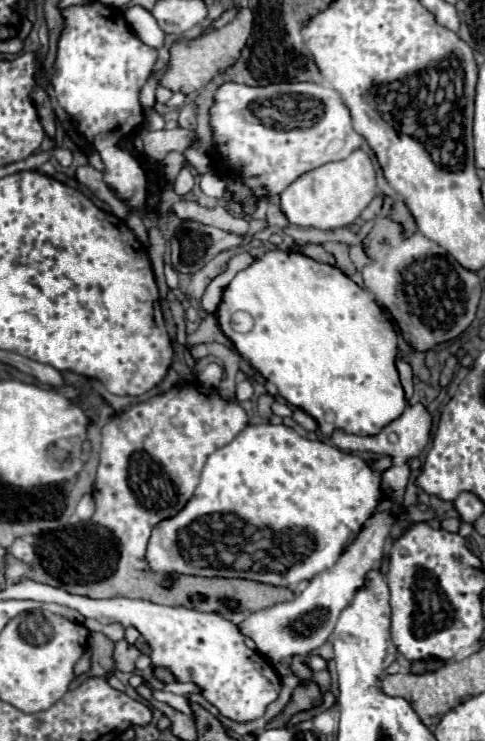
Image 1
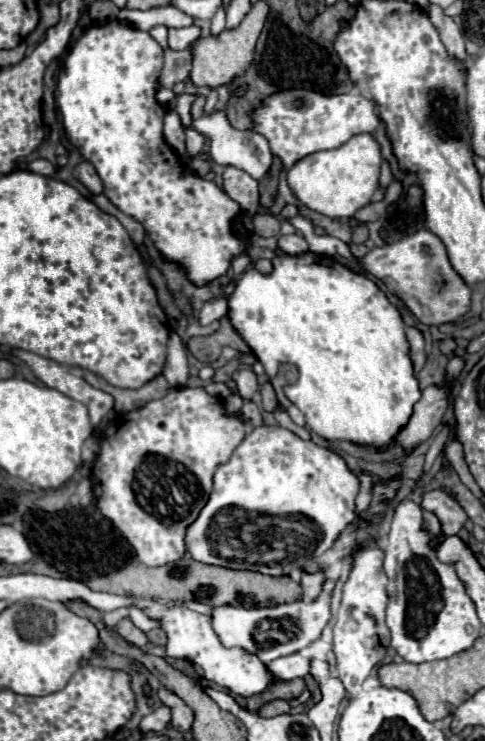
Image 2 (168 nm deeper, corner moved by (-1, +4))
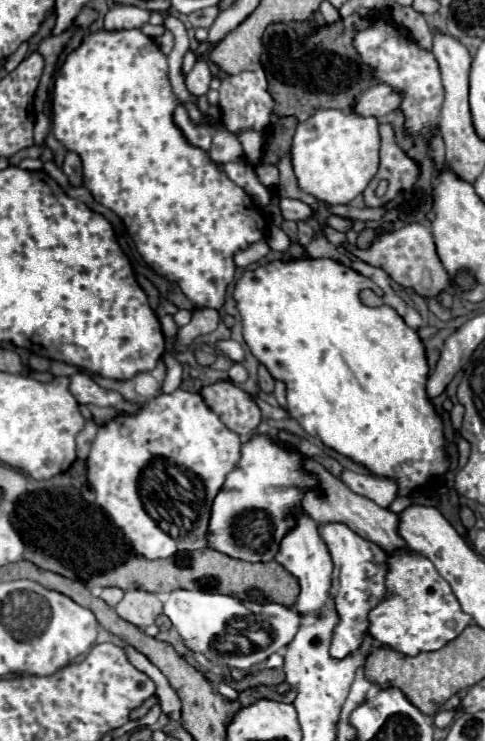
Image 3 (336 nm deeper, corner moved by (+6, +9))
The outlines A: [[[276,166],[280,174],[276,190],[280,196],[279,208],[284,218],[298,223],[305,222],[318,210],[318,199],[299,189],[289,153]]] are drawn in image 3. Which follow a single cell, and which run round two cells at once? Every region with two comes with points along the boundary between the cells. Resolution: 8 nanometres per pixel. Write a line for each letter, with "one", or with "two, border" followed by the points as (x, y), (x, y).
A: two, border (280, 198), (296, 198), (304, 202), (312, 212)

